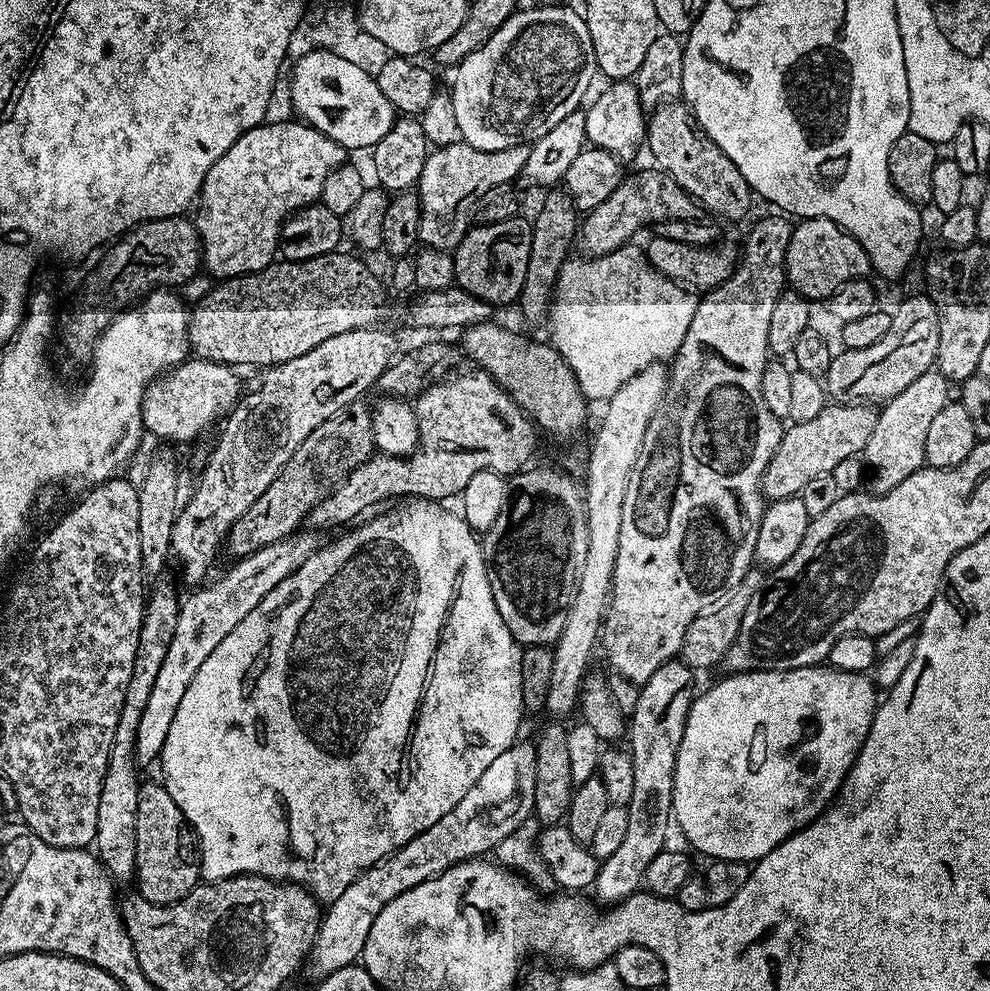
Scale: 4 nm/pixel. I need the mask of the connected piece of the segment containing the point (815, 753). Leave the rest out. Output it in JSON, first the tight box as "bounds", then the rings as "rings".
{"bounds":[672,666,878,862],"rings":[[[813,666],[811,668],[792,668],[788,672],[733,672],[725,675],[725,680],[717,682],[713,688],[708,688],[704,693],[697,695],[692,701],[692,708],[688,711],[688,717],[684,723],[684,733],[680,749],[676,755],[676,769],[674,770],[674,794],[672,795],[672,815],[674,817],[675,827],[680,827],[680,832],[701,852],[702,855],[708,856],[712,860],[743,860],[745,862],[755,862],[761,860],[770,850],[774,850],[786,838],[790,838],[796,832],[802,831],[806,825],[813,824],[820,815],[824,813],[825,808],[836,798],[844,779],[848,777],[848,771],[852,769],[852,763],[856,760],[856,755],[860,753],[862,742],[872,725],[872,719],[878,707],[878,689],[871,675],[863,672],[843,672],[831,666]]]}

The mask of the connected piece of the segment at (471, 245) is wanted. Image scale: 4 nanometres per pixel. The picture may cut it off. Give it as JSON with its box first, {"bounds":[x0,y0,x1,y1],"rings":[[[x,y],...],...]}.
{"bounds":[454,218,532,306],"rings":[[[515,218],[492,223],[477,223],[469,227],[468,232],[454,249],[455,283],[470,294],[485,300],[493,306],[499,304],[515,305],[520,291],[526,282],[527,266],[530,264],[530,242],[532,225],[526,219]]]}

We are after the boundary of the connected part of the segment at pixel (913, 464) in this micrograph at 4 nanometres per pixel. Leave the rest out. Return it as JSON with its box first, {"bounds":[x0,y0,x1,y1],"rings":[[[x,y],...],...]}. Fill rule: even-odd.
{"bounds":[862,370,950,493],"rings":[[[930,370],[914,378],[906,390],[893,396],[879,409],[874,434],[870,434],[870,442],[866,442],[862,453],[870,480],[872,476],[870,488],[873,493],[894,490],[898,482],[910,478],[910,474],[925,467],[926,433],[930,431],[930,422],[934,422],[936,415],[950,403],[949,387],[950,382],[940,371]]]}

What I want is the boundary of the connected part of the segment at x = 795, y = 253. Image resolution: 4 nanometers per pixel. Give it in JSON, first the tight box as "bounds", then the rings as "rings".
{"bounds":[784,216,870,301],"rings":[[[821,216],[804,218],[793,227],[790,246],[786,250],[784,263],[787,283],[790,288],[802,295],[808,296],[809,301],[827,301],[846,282],[867,277],[870,272],[866,250],[857,242],[848,231],[838,227],[833,220]]]}

